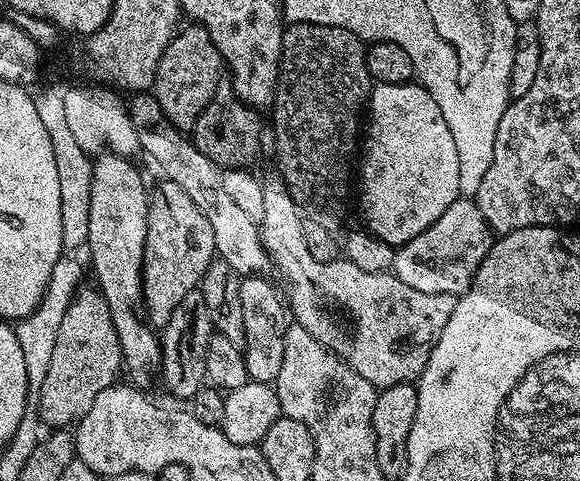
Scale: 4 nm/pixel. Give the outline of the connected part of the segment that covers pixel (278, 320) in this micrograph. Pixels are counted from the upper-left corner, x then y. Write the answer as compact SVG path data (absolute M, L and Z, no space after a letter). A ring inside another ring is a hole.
M248 275L242 280L242 307L246 315L246 331L242 334L244 362L248 379L263 385L275 383L278 371L282 371L282 351L286 351L286 331L290 324L289 306L268 279L264 275Z

